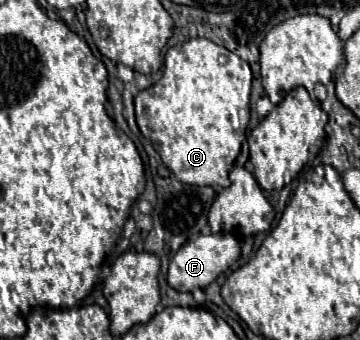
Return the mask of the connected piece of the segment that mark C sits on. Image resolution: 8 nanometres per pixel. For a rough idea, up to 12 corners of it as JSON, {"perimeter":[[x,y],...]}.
{"perimeter":[[192,38],[138,92],[180,182],[220,188],[247,138],[250,66]]}

